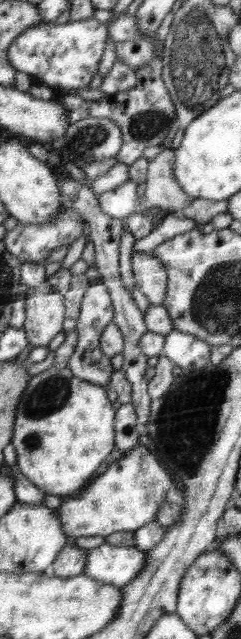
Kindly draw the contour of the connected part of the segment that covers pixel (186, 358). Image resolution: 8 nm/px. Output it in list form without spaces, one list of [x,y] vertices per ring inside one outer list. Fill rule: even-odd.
[[[175,328],[164,337],[161,355],[170,358],[185,371],[203,368],[210,363],[211,346],[206,341]]]

